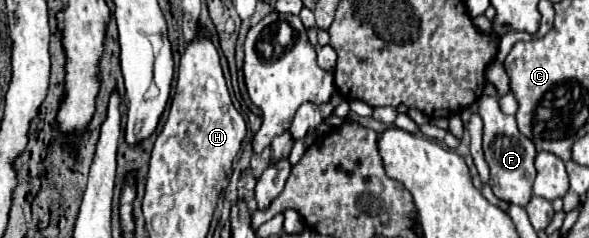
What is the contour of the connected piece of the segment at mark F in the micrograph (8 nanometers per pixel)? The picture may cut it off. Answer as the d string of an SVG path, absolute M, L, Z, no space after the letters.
M481 96L479 98L479 116L483 120L483 154L485 162L489 164L491 170L491 180L489 186L497 198L509 200L511 204L525 206L531 198L531 186L535 178L535 166L533 158L537 154L533 142L525 138L515 122L515 116L509 116L501 110L499 98L491 96Z

